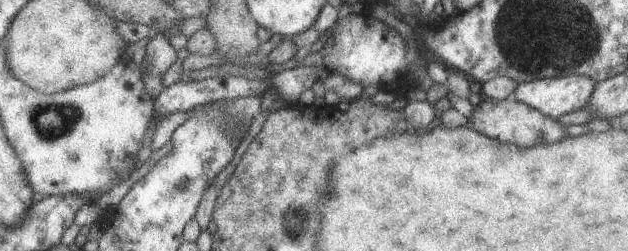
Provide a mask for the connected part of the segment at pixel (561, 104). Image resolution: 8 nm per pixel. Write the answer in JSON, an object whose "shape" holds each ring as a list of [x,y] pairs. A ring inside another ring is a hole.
{"shape":[[[582,75],[548,77],[519,83],[513,98],[551,119],[557,119],[585,107],[595,87],[595,81]]]}

